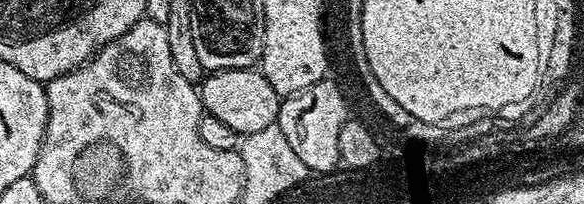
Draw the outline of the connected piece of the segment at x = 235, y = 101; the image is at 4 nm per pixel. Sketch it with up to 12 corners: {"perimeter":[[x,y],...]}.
{"perimeter":[[260,70],[200,81],[202,109],[242,137],[276,124],[282,97]]}

